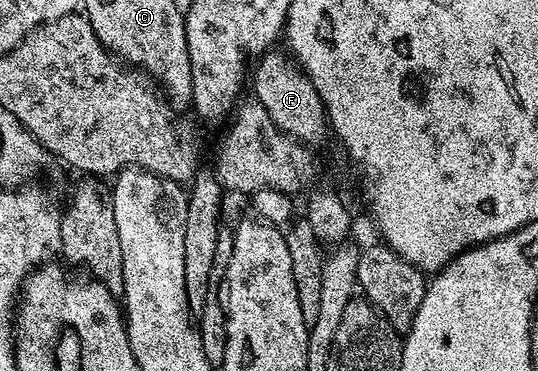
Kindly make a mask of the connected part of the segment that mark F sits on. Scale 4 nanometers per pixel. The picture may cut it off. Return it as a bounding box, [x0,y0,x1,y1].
[252,51,328,147]

